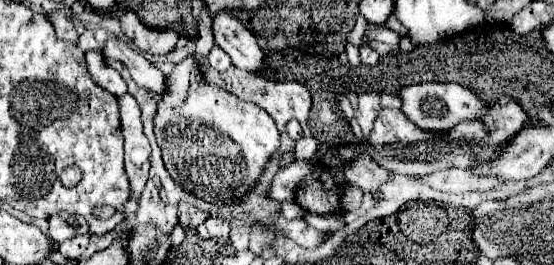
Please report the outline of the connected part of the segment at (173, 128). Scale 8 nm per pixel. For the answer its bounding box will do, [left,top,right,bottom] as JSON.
[153,57,279,201]

